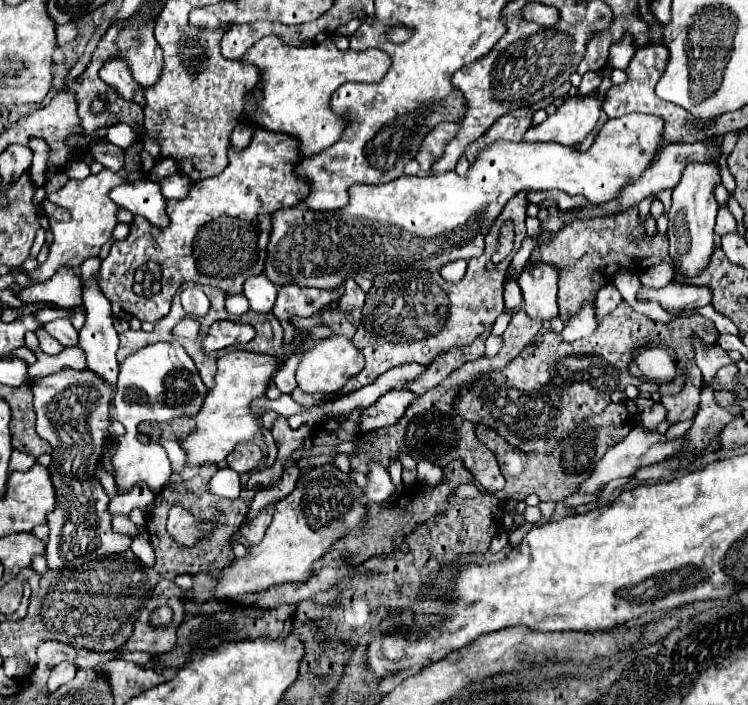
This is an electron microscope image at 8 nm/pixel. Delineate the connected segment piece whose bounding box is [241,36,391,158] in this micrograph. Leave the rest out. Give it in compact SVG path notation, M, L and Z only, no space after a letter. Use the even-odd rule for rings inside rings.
M265 36L241 60L255 64L265 80L263 106L249 104L249 98L247 98L245 116L249 120L255 120L259 126L263 126L271 132L283 132L283 134L295 136L301 144L303 158L319 154L321 150L335 144L339 140L339 134L343 132L343 126L347 126L347 120L343 116L339 116L335 110L331 110L333 92L345 82L373 82L375 84L375 82L379 82L379 78L383 78L387 74L387 70L391 66L391 58L377 48L367 48L367 50L359 50L359 52L351 50L351 48L339 50L331 38L327 38L327 42L321 42L319 46L293 48L293 46L285 46L277 36Z

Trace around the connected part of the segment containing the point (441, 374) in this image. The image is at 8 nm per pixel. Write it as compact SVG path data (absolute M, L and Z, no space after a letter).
M487 330L485 334L481 334L481 336L479 336L471 346L467 346L467 348L453 348L453 350L449 350L449 352L437 356L437 358L429 364L429 368L427 368L415 382L411 382L407 388L413 390L415 394L425 394L429 388L437 386L445 376L449 376L451 370L463 366L463 364L469 362L469 360L481 358L483 352L485 352L485 340L487 340L489 334L491 334L491 330Z

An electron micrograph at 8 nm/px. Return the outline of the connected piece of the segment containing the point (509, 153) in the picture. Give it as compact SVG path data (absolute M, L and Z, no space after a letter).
M625 114L611 118L599 130L595 142L587 152L551 144L551 142L495 142L481 152L477 162L469 168L465 178L455 172L437 176L401 176L381 186L355 184L349 190L349 204L333 212L313 212L303 204L283 208L273 214L273 230L269 238L269 254L265 262L265 276L277 284L297 284L309 288L339 288L347 278L363 276L375 278L391 274L395 270L439 270L445 264L459 258L475 258L483 254L485 236L489 226L501 214L509 198L521 190L563 190L567 194L581 194L593 204L609 202L629 184L629 180L641 178L641 174L653 164L659 146L663 144L663 118L647 114Z

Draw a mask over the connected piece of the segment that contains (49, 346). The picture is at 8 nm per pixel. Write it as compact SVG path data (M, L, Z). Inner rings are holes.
M37 332L37 336L39 336L39 344L41 344L41 350L45 352L45 354L59 354L61 350L63 350L63 346L53 338L53 336L49 336L47 332Z

